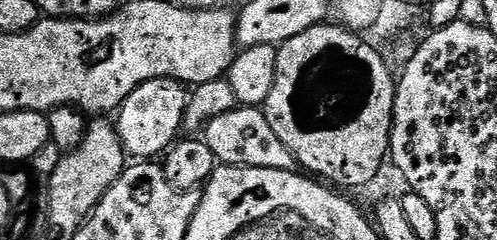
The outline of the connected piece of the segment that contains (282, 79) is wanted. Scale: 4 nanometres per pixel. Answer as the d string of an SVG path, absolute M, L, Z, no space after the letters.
M341 24L330 25L308 28L308 32L300 32L300 36L292 36L292 40L278 47L276 80L264 104L266 119L303 171L338 188L366 186L388 162L396 74L390 71L381 52L362 39L365 37L361 33L347 30Z

